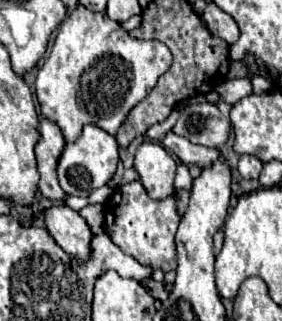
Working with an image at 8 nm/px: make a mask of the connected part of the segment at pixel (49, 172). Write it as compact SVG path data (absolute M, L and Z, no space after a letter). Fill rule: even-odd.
M42 119L38 129L40 129L40 141L36 145L36 159L40 171L38 189L46 199L58 201L64 199L66 193L60 189L60 183L56 181L56 161L60 159L60 153L64 151L66 143L56 123Z

